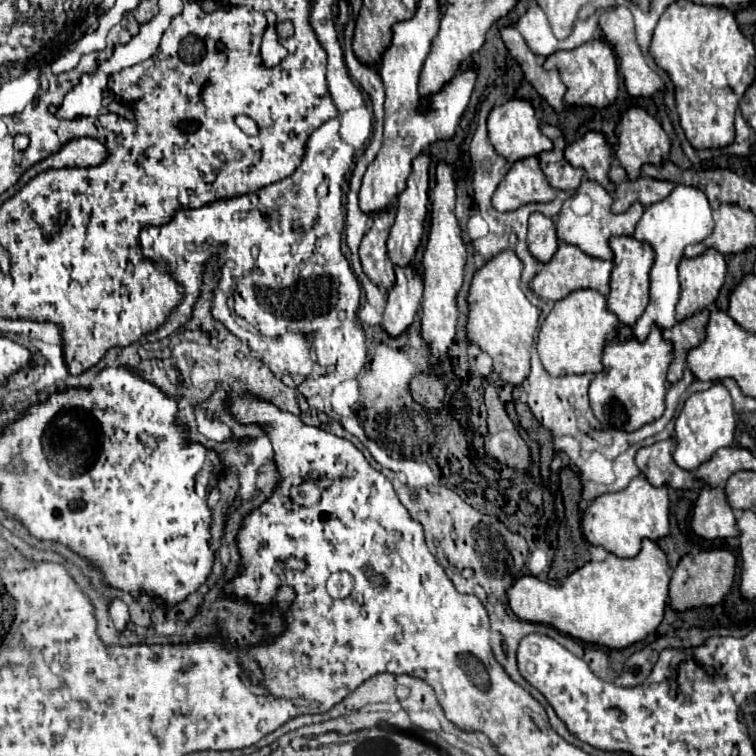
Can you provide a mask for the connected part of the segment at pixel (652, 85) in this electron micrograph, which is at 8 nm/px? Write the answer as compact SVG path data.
M611 7L607 9L601 17L599 17L599 27L605 35L605 39L609 41L609 45L613 47L613 51L617 53L617 61L619 71L625 79L625 89L631 97L651 97L657 91L665 88L664 81L653 69L649 69L649 65L645 63L645 57L635 41L635 25L633 25L633 15L627 7Z

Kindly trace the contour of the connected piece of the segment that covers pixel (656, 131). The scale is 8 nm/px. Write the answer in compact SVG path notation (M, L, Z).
M641 107L629 109L625 115L622 115L617 124L617 151L615 159L621 163L621 167L627 171L627 177L635 181L641 173L641 167L645 164L660 165L663 159L669 155L669 137L661 129L661 125Z

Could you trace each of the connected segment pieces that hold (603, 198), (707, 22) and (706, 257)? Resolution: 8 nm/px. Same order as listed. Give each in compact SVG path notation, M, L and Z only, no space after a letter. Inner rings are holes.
M583 181L579 187L581 193L587 193L593 199L593 209L589 215L575 215L569 207L569 201L563 203L563 209L559 213L559 221L557 221L557 237L563 243L569 245L577 245L579 249L583 249L583 253L591 255L591 257L599 257L599 259L613 259L613 251L609 249L609 237L611 235L633 235L637 221L643 215L643 205L641 203L633 203L623 215L613 215L611 213L611 197L609 193L595 181Z
M677 1L665 9L661 15L651 49L651 57L655 63L665 69L675 85L675 101L677 101L677 111L681 119L681 127L689 139L689 143L695 149L719 149L727 147L735 139L735 127L733 127L733 117L737 111L737 105L745 91L751 87L755 77L747 73L747 65L751 63L751 57L755 57L755 47L745 35L739 31L735 15L729 9L723 7L705 7L705 5L695 5L687 1Z
M707 249L707 253L695 259L681 259L681 299L677 303L677 321L709 307L717 299L719 289L725 283L725 275L725 257L717 249Z

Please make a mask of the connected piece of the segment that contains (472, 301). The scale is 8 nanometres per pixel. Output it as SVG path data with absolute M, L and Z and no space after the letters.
M503 251L475 273L469 291L467 337L491 355L493 371L509 385L521 385L531 369L529 359L539 319L539 309L521 291L521 269L515 253Z

